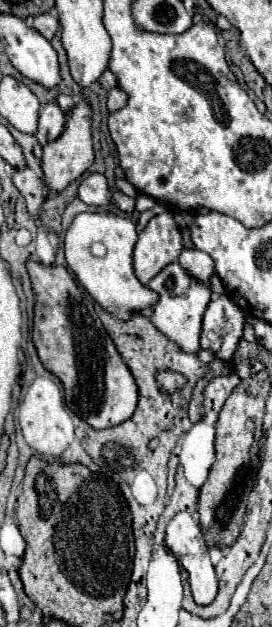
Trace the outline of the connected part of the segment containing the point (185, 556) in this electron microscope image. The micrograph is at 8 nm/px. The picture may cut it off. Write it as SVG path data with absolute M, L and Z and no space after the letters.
M182 511L170 521L170 525L166 529L166 547L178 557L182 567L190 573L190 587L192 587L192 595L194 595L196 603L198 605L212 603L216 593L218 593L218 577L216 577L216 571L214 571L214 565L210 563L208 545L204 541L200 523L194 519L194 515Z

